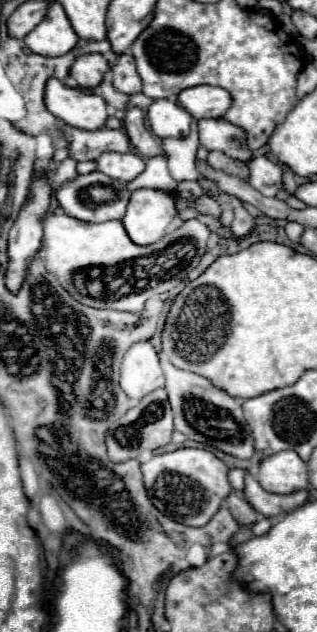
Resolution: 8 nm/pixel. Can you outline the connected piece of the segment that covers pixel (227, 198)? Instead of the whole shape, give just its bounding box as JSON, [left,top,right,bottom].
[220,194,254,238]

